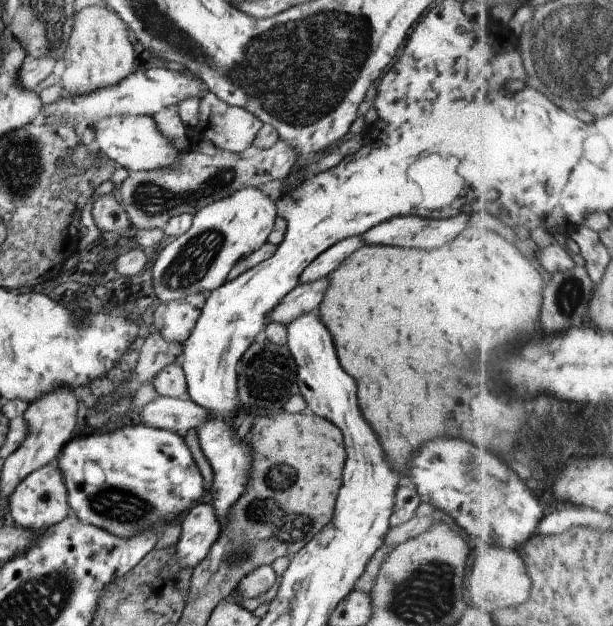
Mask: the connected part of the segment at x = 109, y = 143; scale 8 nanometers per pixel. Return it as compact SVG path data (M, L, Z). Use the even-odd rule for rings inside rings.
M112 115L86 126L94 133L94 146L100 155L112 159L118 167L130 173L169 168L182 153L173 147L173 142L160 134L151 115Z

